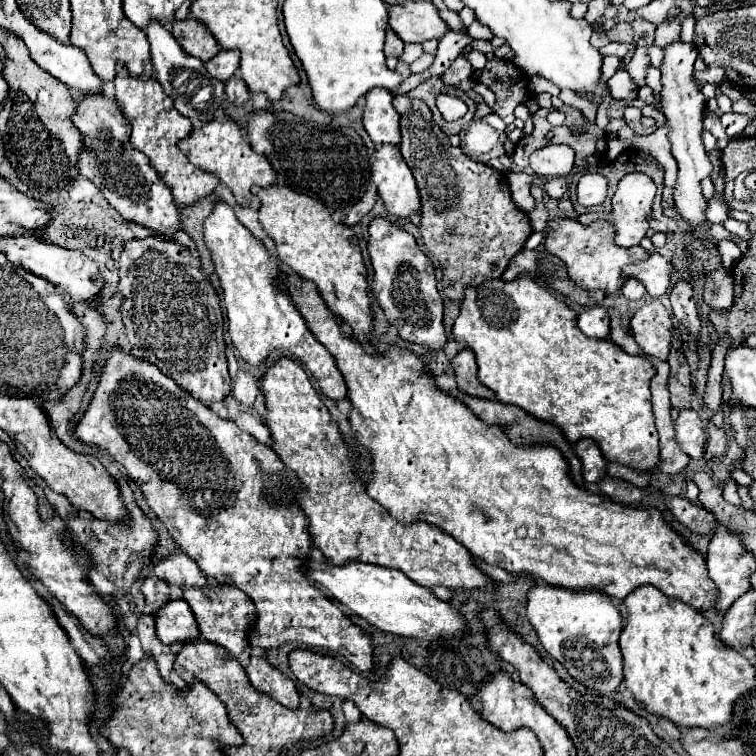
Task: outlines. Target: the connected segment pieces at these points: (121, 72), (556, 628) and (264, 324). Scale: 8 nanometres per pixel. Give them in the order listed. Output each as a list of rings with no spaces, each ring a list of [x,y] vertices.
[[[117,63],[117,75],[115,75],[115,99],[119,103],[121,113],[131,123],[131,145],[145,153],[149,157],[149,165],[159,173],[159,179],[171,189],[175,201],[181,205],[191,205],[199,197],[205,197],[213,193],[219,179],[213,173],[207,173],[203,169],[197,169],[179,149],[177,141],[187,137],[193,129],[191,121],[183,117],[175,107],[171,97],[167,97],[161,89],[161,85],[155,79],[139,79],[131,77],[123,63]]]
[[[535,583],[527,593],[527,619],[535,627],[541,645],[545,651],[555,657],[573,679],[583,683],[589,689],[601,691],[601,695],[613,695],[623,679],[623,657],[619,651],[619,635],[621,635],[621,615],[615,601],[601,593],[599,589],[565,589],[549,583]]]
[[[221,201],[215,203],[213,211],[203,221],[203,237],[211,251],[215,271],[221,279],[223,301],[229,317],[229,337],[239,355],[249,365],[259,365],[273,349],[287,351],[303,363],[303,367],[317,379],[319,387],[329,399],[345,399],[347,387],[335,359],[311,335],[289,293],[275,287],[275,279],[279,277],[281,267],[277,261],[273,261],[265,243],[253,237],[253,233],[239,223],[235,211]]]

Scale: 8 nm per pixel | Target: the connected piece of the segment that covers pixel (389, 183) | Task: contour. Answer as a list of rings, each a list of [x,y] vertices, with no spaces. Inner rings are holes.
[[[381,145],[375,151],[375,163],[371,167],[371,179],[377,185],[387,211],[393,217],[407,219],[419,211],[419,193],[411,169],[401,157],[399,147]]]

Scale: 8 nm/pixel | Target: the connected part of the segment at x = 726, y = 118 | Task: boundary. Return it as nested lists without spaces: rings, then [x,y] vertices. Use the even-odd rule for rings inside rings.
[[[727,113],[723,115],[723,129],[729,137],[739,137],[741,131],[747,127],[747,123],[751,121],[749,115],[737,115],[737,113]]]

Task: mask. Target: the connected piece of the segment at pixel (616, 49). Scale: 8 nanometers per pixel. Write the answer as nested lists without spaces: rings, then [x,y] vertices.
[[[631,41],[631,43],[609,43],[607,47],[601,47],[599,53],[603,53],[603,55],[617,55],[619,59],[623,59],[631,49],[637,49],[635,41]]]

